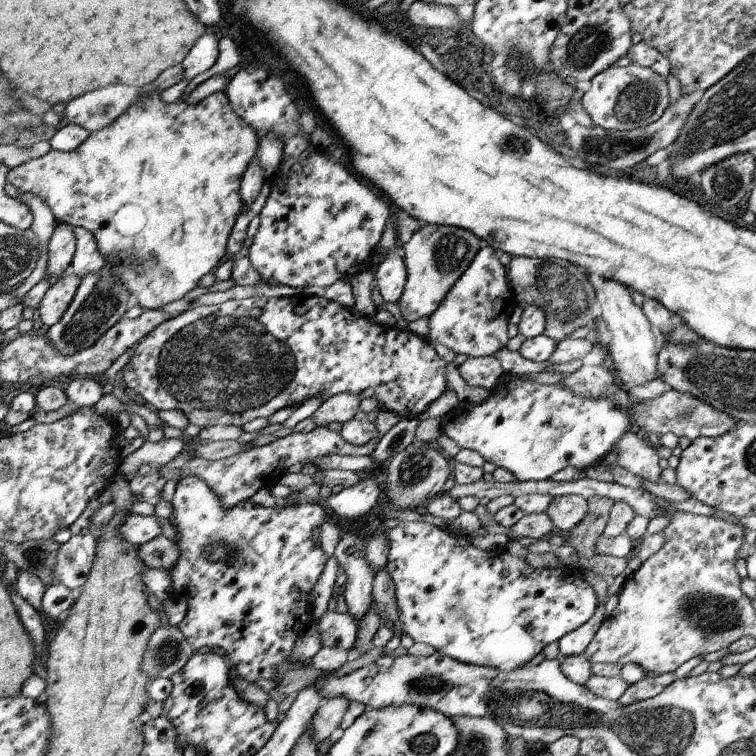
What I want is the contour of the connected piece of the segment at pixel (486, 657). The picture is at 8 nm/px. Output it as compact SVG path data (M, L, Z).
M399 522L394 528L386 528L384 536L390 544L388 550L386 571L392 578L394 588L394 598L396 598L396 608L398 608L398 620L400 620L401 630L404 635L410 636L414 643L424 643L433 646L436 651L443 656L451 657L463 664L479 665L491 667L500 672L510 672L516 668L524 667L537 654L543 652L544 648L556 640L560 640L562 636L574 632L576 628L580 628L582 624L586 624L596 613L598 605L598 596L594 588L586 582L584 578L585 571L581 569L569 570L565 566L562 568L533 568L524 558L512 556L506 549L501 550L481 550L476 548L470 537L455 534L452 536L444 529L436 527L425 522Z

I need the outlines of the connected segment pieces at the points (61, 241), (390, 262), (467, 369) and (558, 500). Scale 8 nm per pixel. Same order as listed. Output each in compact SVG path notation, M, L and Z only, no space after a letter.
M58 223L48 244L48 266L44 278L60 279L65 275L74 259L75 242L72 226Z
M389 253L375 271L374 286L385 303L398 303L407 282L407 268L404 258Z
M494 356L470 357L457 367L460 376L470 386L492 390L504 373L500 362Z
M576 494L554 497L550 506L546 508L546 514L550 516L554 529L566 532L578 526L584 520L586 512L588 512L588 500Z

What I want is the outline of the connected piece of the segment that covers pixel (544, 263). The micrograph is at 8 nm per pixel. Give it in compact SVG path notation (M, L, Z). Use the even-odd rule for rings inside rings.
M516 256L508 264L507 280L517 302L528 306L540 306L546 316L543 335L557 343L568 339L568 335L581 327L591 327L594 316L590 308L596 302L595 289L588 280L588 273L583 274L580 266L564 260L540 260Z

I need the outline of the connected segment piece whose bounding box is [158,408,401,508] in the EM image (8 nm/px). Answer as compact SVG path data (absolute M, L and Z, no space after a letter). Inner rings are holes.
M381 409L378 413L374 424L376 426L376 436L372 440L368 440L366 444L357 446L346 442L342 439L342 436L338 432L329 430L327 427L315 427L314 430L308 433L300 433L293 431L292 434L284 436L279 440L274 440L266 446L250 448L250 450L244 450L236 456L230 456L230 458L224 458L221 460L205 460L204 458L192 458L192 450L188 448L188 442L184 444L181 452L176 454L175 458L172 458L170 462L166 462L164 466L158 469L158 473L164 480L182 480L186 476L196 476L202 481L207 482L207 486L210 486L214 490L215 494L218 494L220 502L226 506L226 508L234 508L238 502L242 500L250 499L259 489L266 488L271 490L275 484L278 484L281 476L296 464L314 464L315 458L321 458L323 456L366 456L372 454L378 446L378 442L384 438L384 434L394 428L398 422L400 422L400 416L394 414L394 412L388 412L388 410Z

